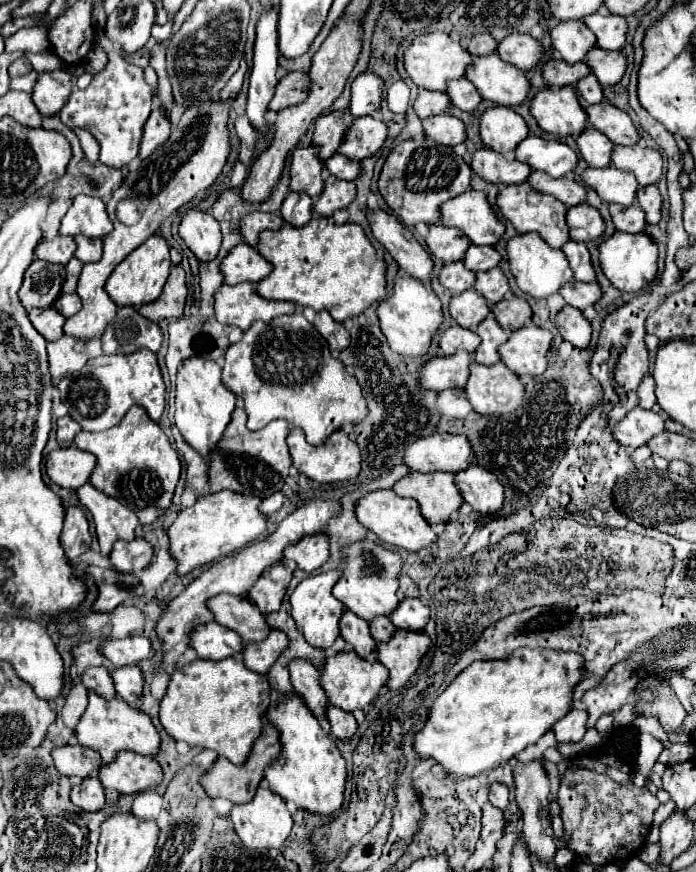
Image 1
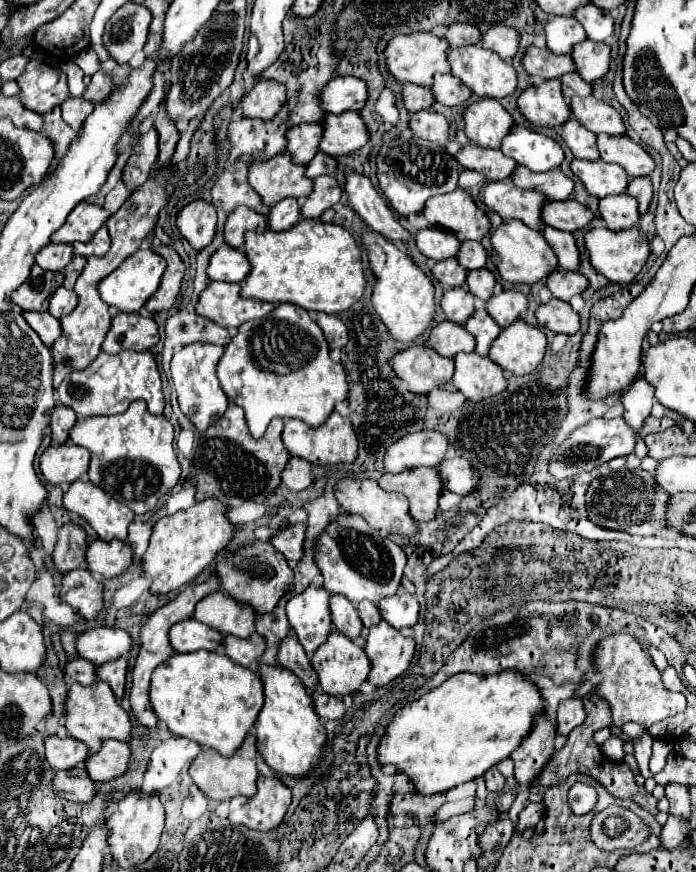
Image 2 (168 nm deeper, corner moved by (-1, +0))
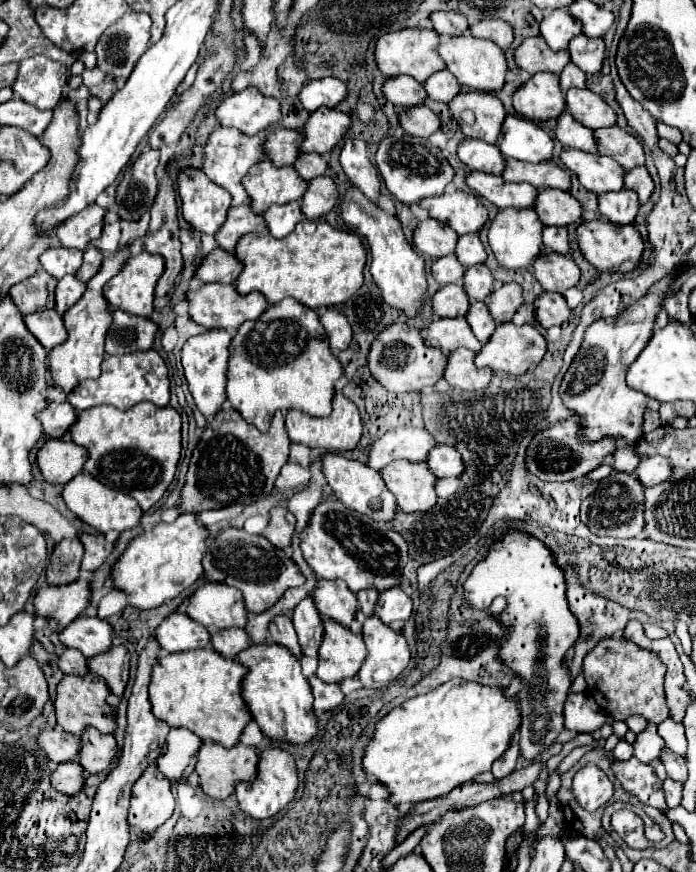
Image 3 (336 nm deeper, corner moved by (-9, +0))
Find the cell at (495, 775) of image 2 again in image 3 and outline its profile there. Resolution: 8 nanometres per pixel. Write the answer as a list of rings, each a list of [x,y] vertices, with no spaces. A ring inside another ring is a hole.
[[[512,743],[510,749],[500,759],[496,759],[496,763],[492,765],[492,775],[496,779],[502,779],[502,777],[510,775],[514,771],[514,767],[516,767],[516,759],[518,759],[518,745]]]

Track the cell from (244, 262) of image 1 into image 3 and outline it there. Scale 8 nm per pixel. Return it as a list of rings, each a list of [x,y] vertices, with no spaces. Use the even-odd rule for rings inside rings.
[[[216,247],[208,257],[204,257],[200,267],[196,269],[196,275],[204,283],[234,283],[240,273],[242,263],[234,259],[234,253],[222,251],[220,247]]]

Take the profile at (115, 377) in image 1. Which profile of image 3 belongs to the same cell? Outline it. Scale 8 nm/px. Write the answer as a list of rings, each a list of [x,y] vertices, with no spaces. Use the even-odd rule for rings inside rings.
[[[138,351],[130,355],[108,355],[102,361],[102,375],[98,379],[86,379],[72,393],[68,393],[68,403],[78,409],[90,409],[98,405],[112,405],[116,409],[130,409],[140,401],[152,401],[158,407],[170,403],[170,381],[164,359],[154,351]]]

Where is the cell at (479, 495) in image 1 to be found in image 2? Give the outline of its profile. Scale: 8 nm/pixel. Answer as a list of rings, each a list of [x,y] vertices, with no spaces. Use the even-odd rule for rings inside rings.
[[[462,457],[444,459],[438,471],[440,471],[444,487],[458,495],[468,495],[478,485],[478,471],[474,471],[470,463],[466,463],[466,459]]]

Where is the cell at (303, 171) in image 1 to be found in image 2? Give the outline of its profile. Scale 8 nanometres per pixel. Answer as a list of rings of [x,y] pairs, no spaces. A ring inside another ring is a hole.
[[[280,153],[262,163],[250,163],[248,183],[262,197],[264,205],[274,205],[286,197],[306,199],[312,181],[304,177],[304,165],[296,165],[290,153]]]

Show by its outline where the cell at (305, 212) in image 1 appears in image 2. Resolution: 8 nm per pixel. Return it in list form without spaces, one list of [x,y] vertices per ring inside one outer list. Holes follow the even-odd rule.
[[[282,199],[272,205],[266,219],[270,231],[288,231],[294,223],[300,221],[300,203],[296,199]]]

